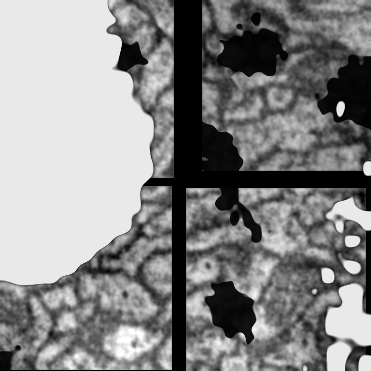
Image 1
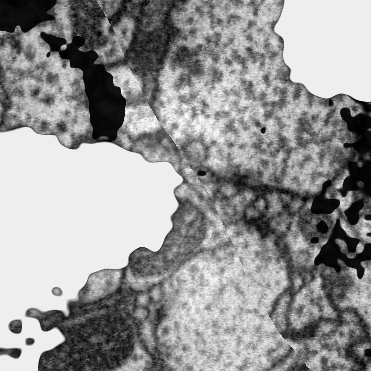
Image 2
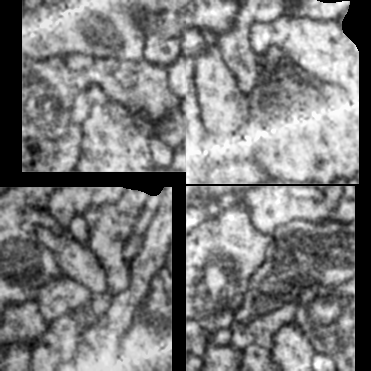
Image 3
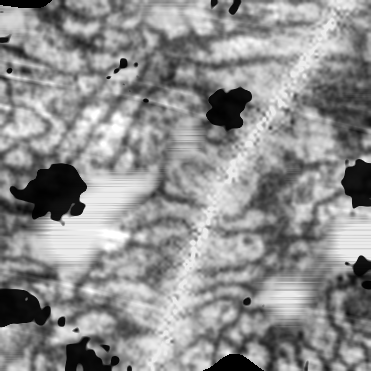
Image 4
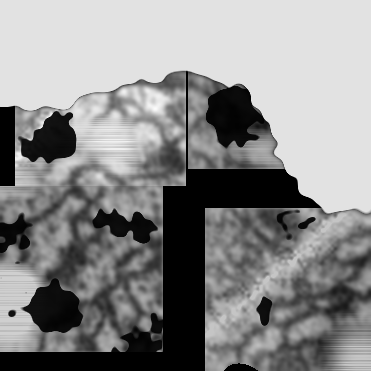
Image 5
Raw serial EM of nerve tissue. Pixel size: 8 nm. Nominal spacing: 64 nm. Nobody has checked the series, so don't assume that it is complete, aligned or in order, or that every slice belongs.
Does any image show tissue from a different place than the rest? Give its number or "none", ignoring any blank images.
2

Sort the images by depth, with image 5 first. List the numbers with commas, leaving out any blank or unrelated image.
5, 4, 1, 3

